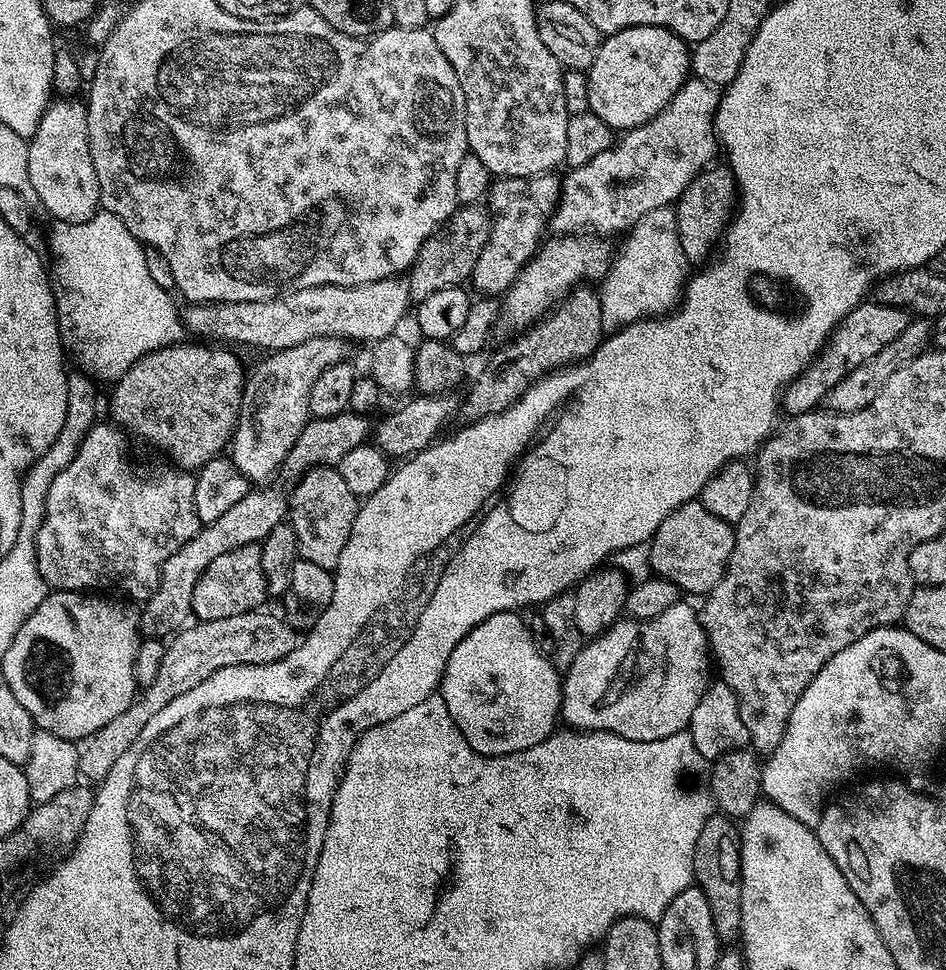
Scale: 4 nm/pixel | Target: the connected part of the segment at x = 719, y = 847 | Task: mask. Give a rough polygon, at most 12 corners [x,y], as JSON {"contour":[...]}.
{"contour":[[713,814],[694,846],[695,887],[722,942],[742,926],[740,833]]}

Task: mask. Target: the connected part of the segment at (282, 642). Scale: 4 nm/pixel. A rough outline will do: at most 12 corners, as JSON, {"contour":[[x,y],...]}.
{"contour":[[264,611],[201,620],[169,639],[152,685],[83,741],[104,780],[142,726],[226,666],[278,662],[297,629]]}

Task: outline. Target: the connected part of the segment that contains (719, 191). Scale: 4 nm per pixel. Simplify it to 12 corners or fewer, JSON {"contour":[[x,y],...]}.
{"contour":[[710,166],[675,204],[685,260],[705,263],[738,200],[727,167]]}

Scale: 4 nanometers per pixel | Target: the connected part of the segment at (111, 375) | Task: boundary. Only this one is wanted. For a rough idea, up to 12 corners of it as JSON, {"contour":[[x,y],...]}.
{"contour":[[122,218],[55,223],[61,343],[97,381],[183,341]]}

